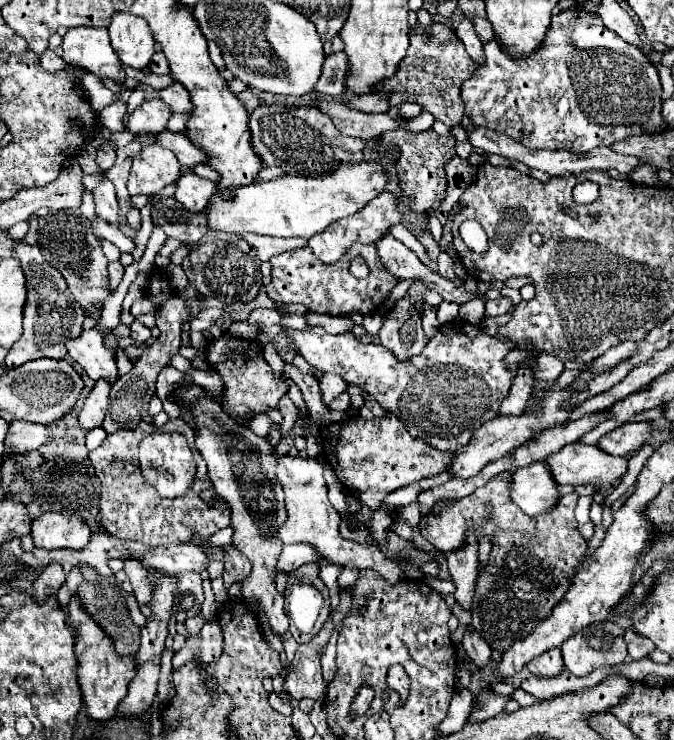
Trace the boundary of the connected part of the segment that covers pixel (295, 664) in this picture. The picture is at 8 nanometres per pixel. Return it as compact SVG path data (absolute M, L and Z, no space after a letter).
M347 591L347 593L341 593L341 603L339 603L337 611L331 613L331 617L327 619L323 629L309 643L297 647L295 657L293 657L287 677L285 677L285 681L287 681L285 691L289 695L297 695L297 699L301 699L301 697L323 699L327 695L327 685L321 677L319 655L321 655L323 647L329 643L329 637L331 637L335 625L345 619L349 609L351 609L351 593Z

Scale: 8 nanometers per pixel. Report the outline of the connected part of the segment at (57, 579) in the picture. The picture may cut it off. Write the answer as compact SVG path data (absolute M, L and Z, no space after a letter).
M51 561L45 569L41 569L37 579L33 581L33 597L37 599L37 603L43 603L49 595L55 595L63 583L65 583L65 571L61 563Z

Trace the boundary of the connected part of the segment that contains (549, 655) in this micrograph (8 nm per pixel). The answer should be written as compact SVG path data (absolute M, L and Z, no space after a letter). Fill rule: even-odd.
M549 649L537 659L533 659L527 669L537 677L557 677L563 671L563 657L561 649Z

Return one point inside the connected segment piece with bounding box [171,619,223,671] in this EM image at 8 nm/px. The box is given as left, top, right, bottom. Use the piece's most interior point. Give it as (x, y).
(205, 647)

